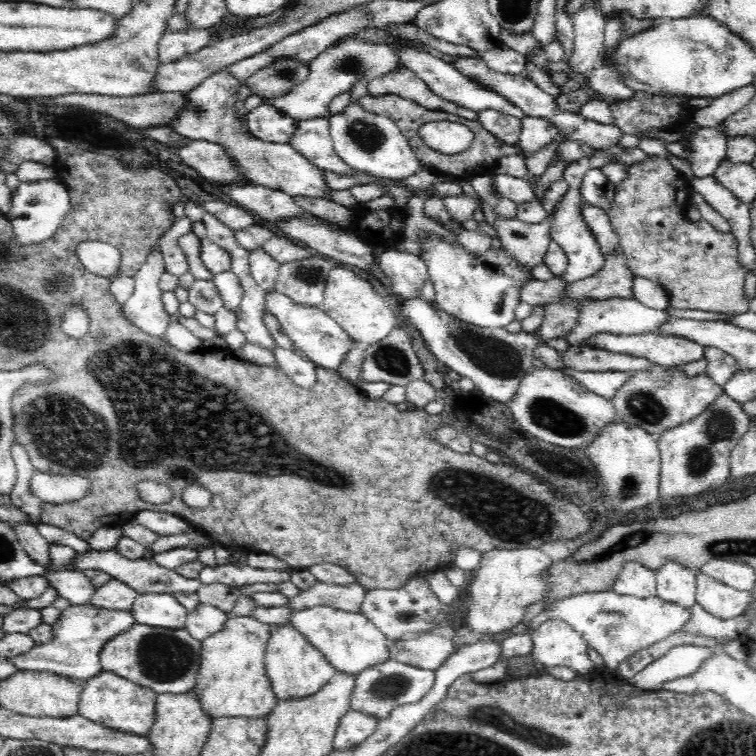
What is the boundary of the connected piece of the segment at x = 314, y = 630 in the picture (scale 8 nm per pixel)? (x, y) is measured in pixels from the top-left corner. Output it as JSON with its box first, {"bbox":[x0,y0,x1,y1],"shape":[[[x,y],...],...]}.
{"bbox":[290,606,390,675],"shape":[[[314,606],[294,611],[290,625],[306,637],[337,671],[357,675],[360,670],[390,660],[387,636],[361,612],[348,612],[332,606]]]}

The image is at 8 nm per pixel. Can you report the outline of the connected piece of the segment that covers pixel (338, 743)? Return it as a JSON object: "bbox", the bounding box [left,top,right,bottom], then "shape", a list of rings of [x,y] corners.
{"bbox":[334,710,379,750],"shape":[[[350,710],[341,719],[334,738],[335,750],[356,748],[377,730],[379,720],[360,712]]]}

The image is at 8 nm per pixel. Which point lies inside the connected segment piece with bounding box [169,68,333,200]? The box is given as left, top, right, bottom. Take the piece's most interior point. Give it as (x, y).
(208, 114)

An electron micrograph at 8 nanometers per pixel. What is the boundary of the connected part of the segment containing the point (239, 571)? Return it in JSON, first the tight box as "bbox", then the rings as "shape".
{"bbox":[199,564,292,586],"shape":[[[233,564],[227,565],[214,565],[205,566],[199,574],[199,581],[201,584],[220,584],[228,586],[244,586],[255,582],[266,582],[266,584],[280,584],[289,580],[292,569],[284,570],[268,570],[265,568],[254,568],[253,566],[246,565],[242,568],[234,566]]]}

